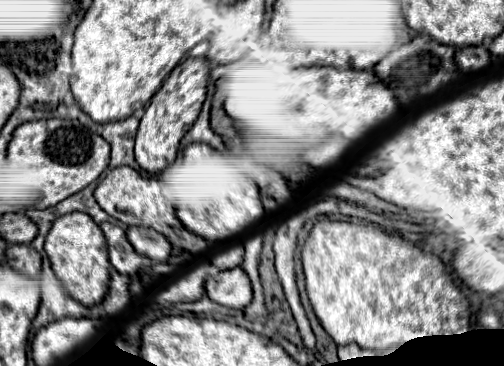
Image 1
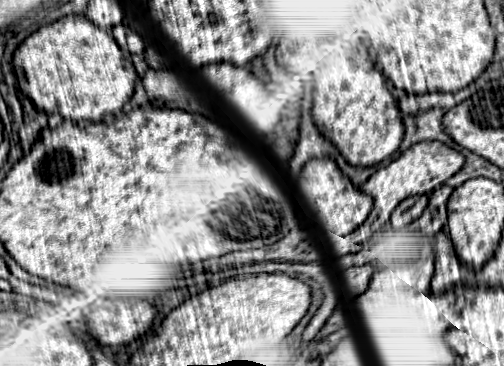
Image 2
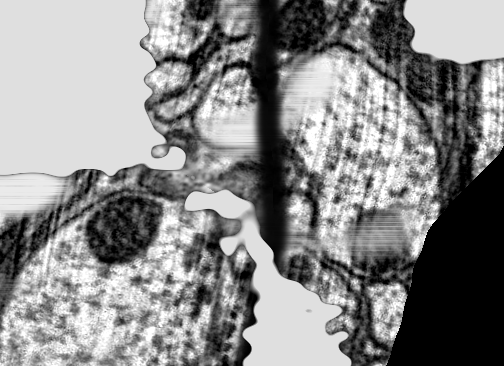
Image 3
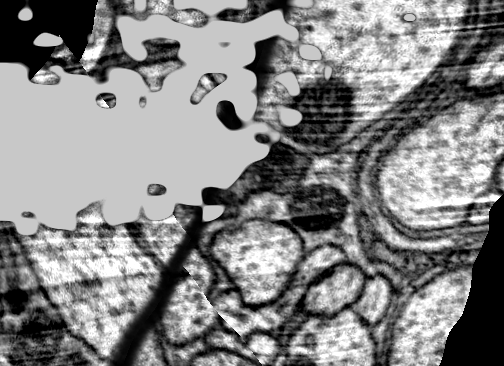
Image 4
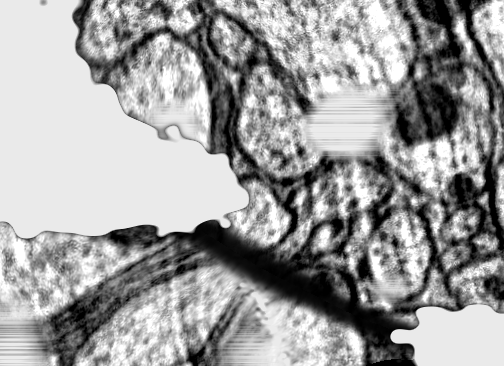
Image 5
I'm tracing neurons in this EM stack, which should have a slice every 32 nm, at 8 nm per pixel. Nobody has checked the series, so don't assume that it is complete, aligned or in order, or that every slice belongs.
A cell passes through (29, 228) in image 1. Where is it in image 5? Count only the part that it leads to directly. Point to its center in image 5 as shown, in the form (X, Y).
(465, 222)

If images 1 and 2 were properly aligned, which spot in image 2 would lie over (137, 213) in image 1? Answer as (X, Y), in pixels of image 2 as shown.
(410, 186)

